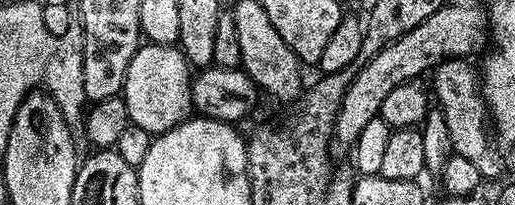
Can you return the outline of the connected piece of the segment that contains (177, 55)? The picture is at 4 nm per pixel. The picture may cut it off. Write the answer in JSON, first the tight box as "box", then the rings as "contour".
{"box":[121,43,193,134],"contour":[[[144,43],[129,62],[127,81],[121,93],[123,101],[127,103],[130,123],[150,134],[168,132],[170,128],[182,124],[193,108],[192,81],[193,68],[178,47]]]}

